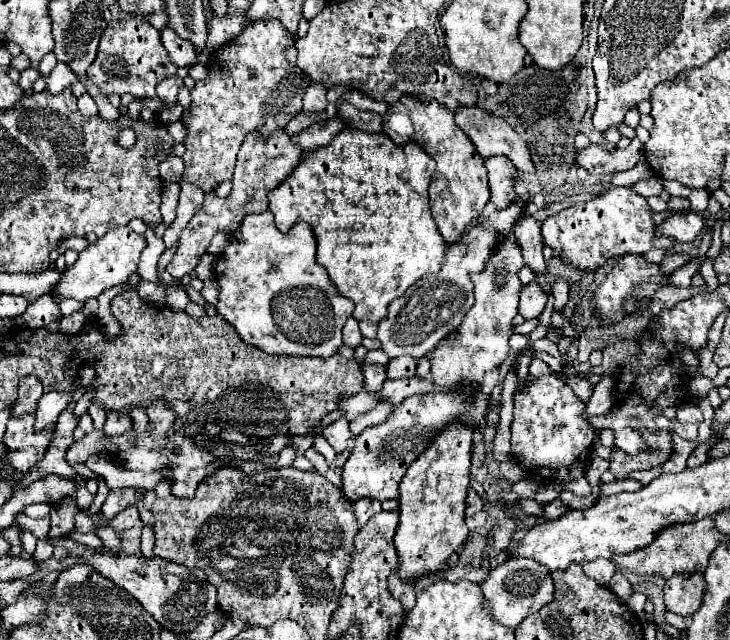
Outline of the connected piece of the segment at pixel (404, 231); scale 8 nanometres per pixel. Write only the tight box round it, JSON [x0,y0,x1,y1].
[268,128,446,324]

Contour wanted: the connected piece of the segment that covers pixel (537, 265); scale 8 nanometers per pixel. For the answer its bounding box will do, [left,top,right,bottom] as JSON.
[514,214,546,274]

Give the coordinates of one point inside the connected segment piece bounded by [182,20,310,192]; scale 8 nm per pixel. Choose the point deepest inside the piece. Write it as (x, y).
(251, 87)

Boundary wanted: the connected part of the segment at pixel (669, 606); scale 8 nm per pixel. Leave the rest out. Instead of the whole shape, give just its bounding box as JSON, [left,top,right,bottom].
[664,574,704,616]

